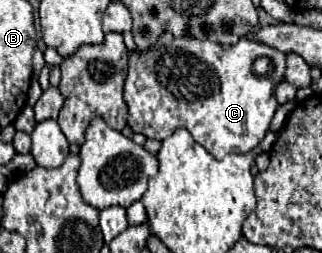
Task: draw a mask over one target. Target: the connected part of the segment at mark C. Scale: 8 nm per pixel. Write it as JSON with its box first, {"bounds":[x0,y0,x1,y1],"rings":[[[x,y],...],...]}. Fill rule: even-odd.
{"bounds":[125,36,285,158],"rings":[[[165,36],[163,42],[157,42],[149,50],[145,50],[145,52],[137,50],[137,52],[129,54],[129,74],[127,74],[127,80],[125,80],[125,102],[129,106],[129,126],[131,126],[133,132],[141,132],[147,138],[155,138],[155,140],[165,140],[177,128],[185,128],[215,158],[223,158],[227,154],[245,154],[245,152],[251,152],[265,138],[265,134],[269,130],[269,124],[271,124],[271,120],[273,120],[273,116],[275,116],[275,112],[279,108],[279,102],[275,100],[275,86],[283,80],[283,70],[285,70],[285,54],[279,52],[279,50],[275,50],[275,48],[269,48],[267,44],[261,44],[257,40],[241,38],[235,46],[221,46],[221,44],[215,44],[215,42],[209,42],[209,40],[197,40],[197,38],[177,38],[177,40],[173,40],[173,36],[169,40]]]}

